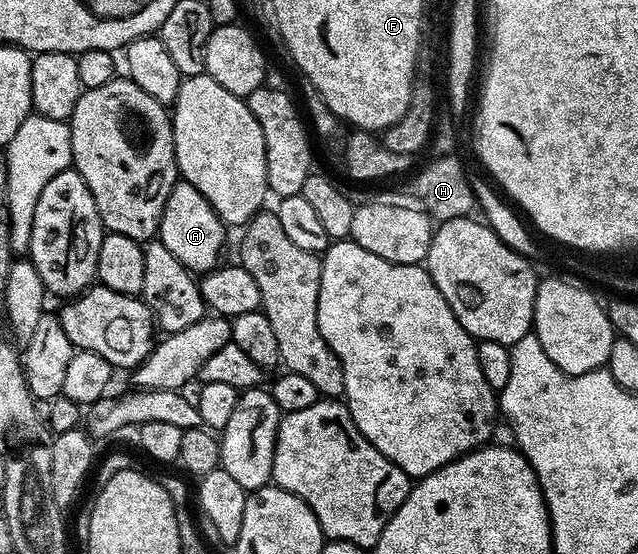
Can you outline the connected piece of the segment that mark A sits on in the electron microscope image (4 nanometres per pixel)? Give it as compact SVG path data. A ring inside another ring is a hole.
M178 181L165 202L165 208L161 214L159 238L187 270L194 273L208 273L218 266L217 258L225 247L225 234L227 228L221 222L220 217L211 209L207 197L195 189L195 185Z

